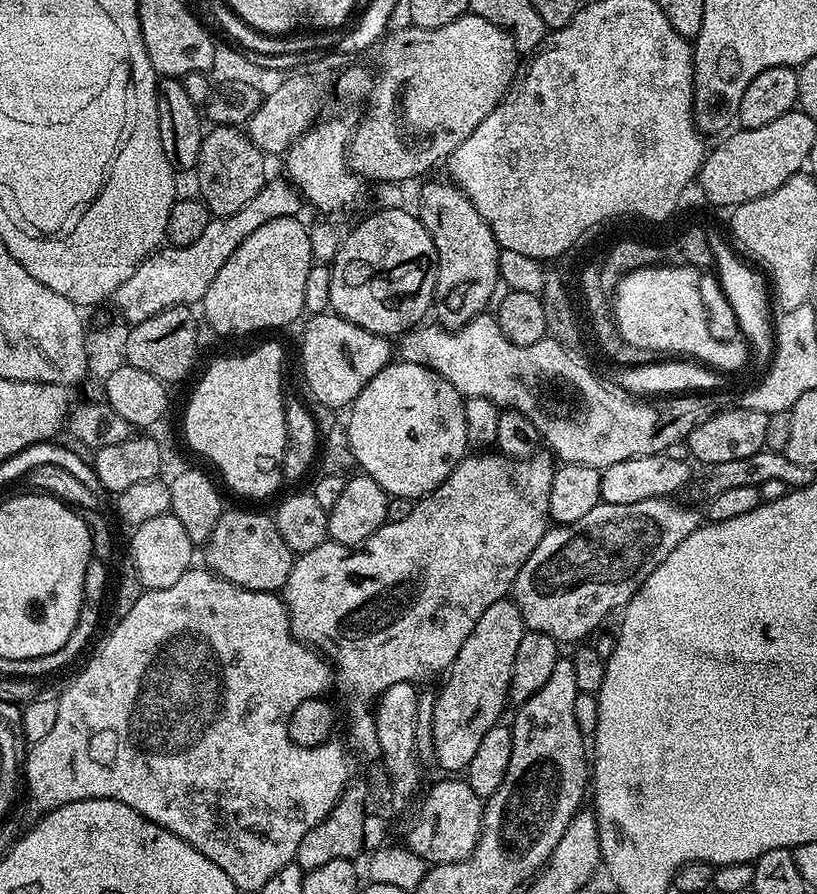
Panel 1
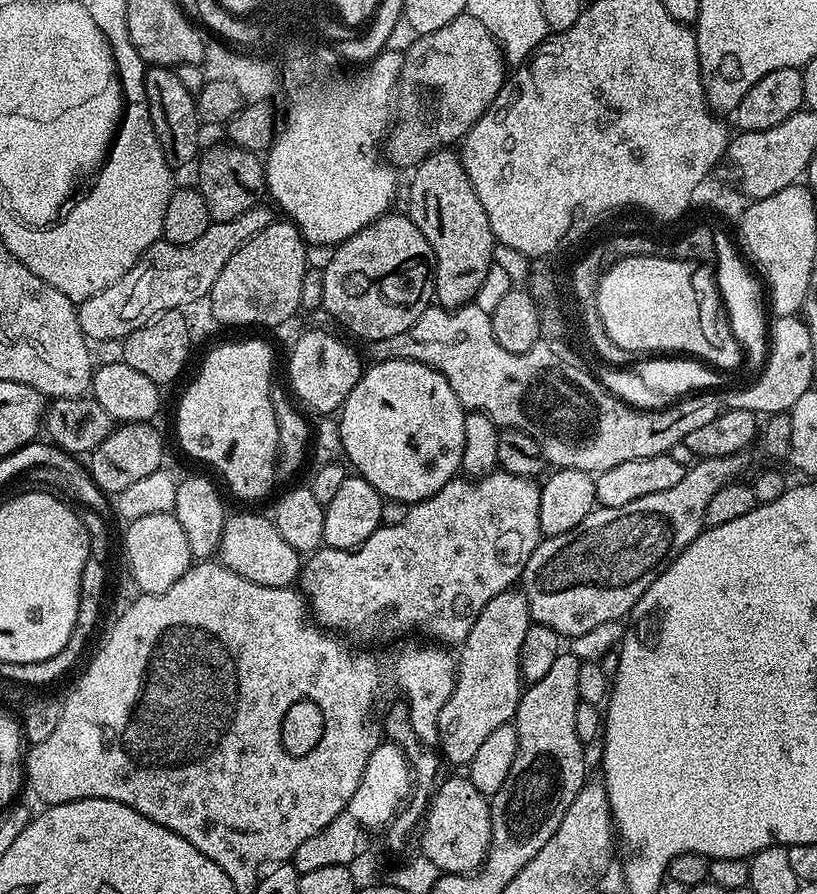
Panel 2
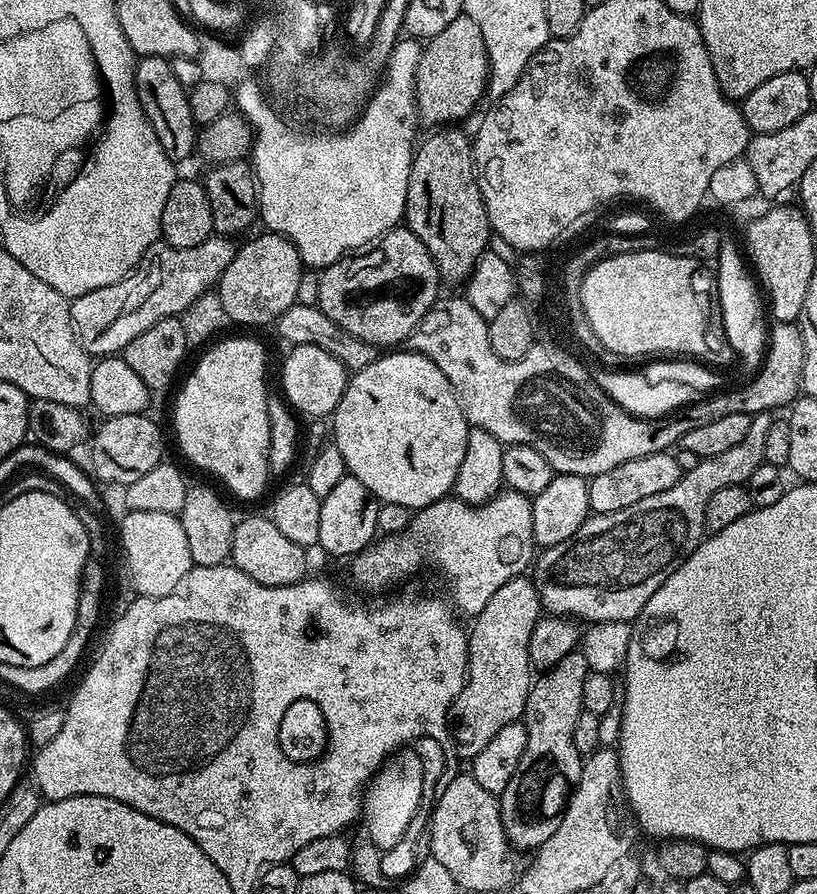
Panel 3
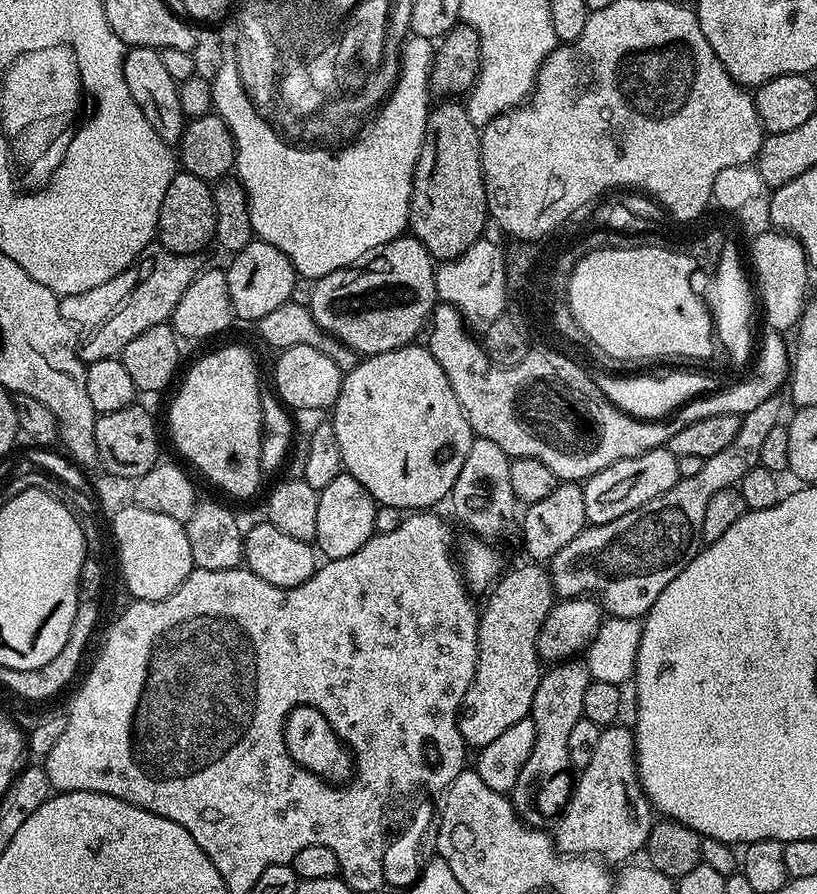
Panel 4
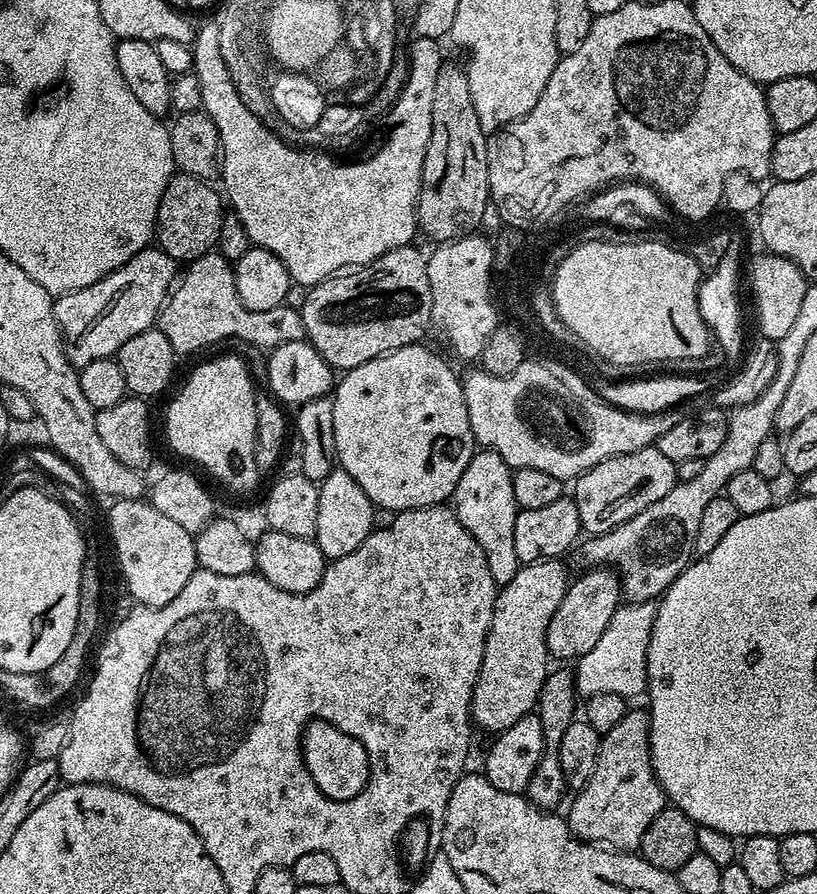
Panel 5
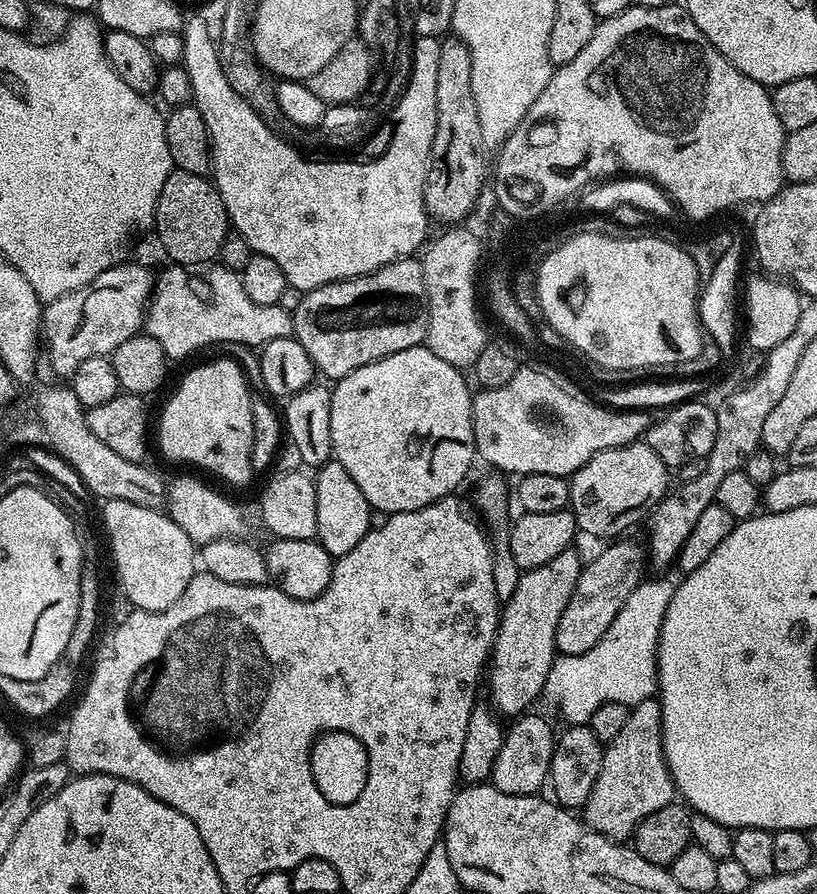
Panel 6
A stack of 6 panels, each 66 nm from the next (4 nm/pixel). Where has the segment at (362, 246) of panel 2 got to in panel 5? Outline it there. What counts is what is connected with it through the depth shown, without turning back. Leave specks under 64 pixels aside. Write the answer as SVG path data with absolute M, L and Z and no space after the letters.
M416 246L395 248L369 264L355 270L345 270L328 277L321 284L311 285L306 306L300 308L308 343L316 347L318 354L322 354L322 358L334 370L357 368L374 358L387 356L402 346L421 343L425 339L424 331L433 323L427 262L428 256L420 253Z

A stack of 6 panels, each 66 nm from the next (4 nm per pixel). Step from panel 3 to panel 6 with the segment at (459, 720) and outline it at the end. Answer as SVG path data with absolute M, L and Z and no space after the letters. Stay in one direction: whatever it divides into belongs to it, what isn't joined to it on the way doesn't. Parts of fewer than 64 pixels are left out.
M575 547L562 550L558 558L550 558L537 568L529 568L521 575L518 587L514 589L514 594L503 601L500 614L500 624L496 627L496 640L492 643L490 653L490 667L486 672L486 688L492 695L490 704L501 717L515 718L527 713L528 708L535 700L541 699L544 683L550 674L550 666L555 662L558 655L556 651L556 631L558 630L558 618L562 618L562 610L566 610L566 602L570 602L570 594L574 594L574 586L580 577L582 559L576 553Z

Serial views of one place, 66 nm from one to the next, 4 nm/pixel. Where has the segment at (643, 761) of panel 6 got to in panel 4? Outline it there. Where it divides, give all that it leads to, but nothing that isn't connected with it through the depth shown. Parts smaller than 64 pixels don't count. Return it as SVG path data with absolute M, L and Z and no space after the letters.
M617 722L601 731L590 762L579 769L572 786L572 796L555 821L556 847L565 854L595 854L604 862L628 862L648 840L654 823L654 809L640 786L640 775L636 772L633 729L622 725Z

